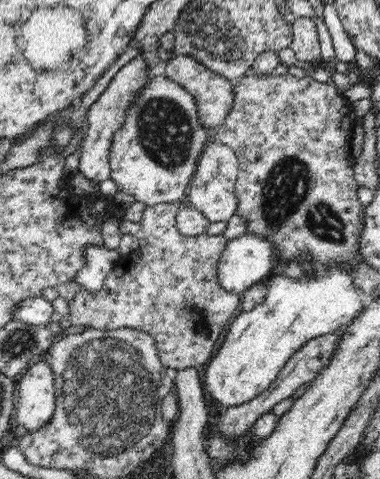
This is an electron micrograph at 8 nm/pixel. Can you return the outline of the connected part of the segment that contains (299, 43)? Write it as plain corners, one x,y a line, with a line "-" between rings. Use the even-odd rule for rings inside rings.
309,17
296,18
293,29
293,39
290,47
300,62
318,63
322,60
318,39
317,25

